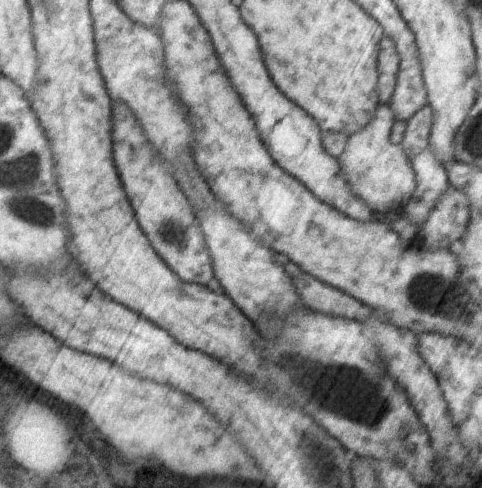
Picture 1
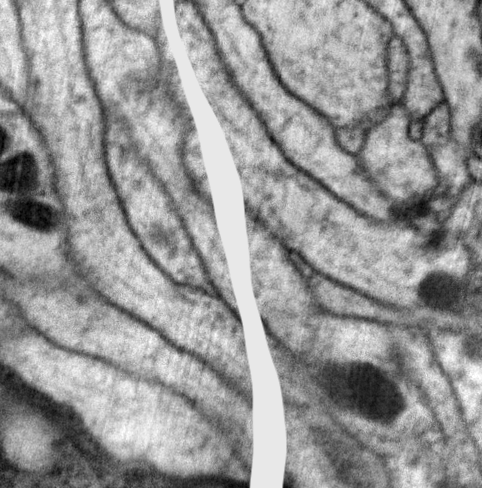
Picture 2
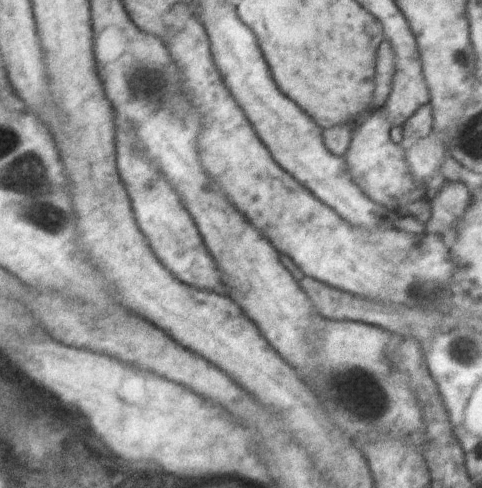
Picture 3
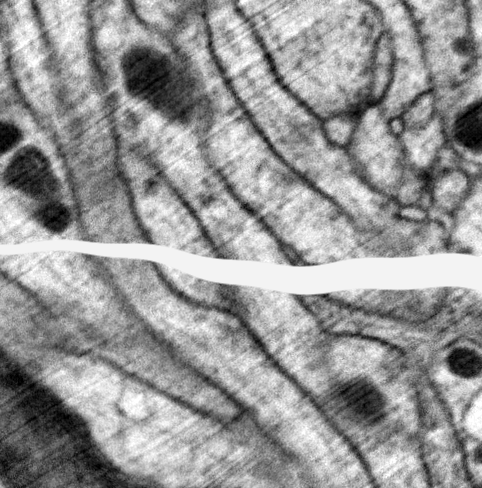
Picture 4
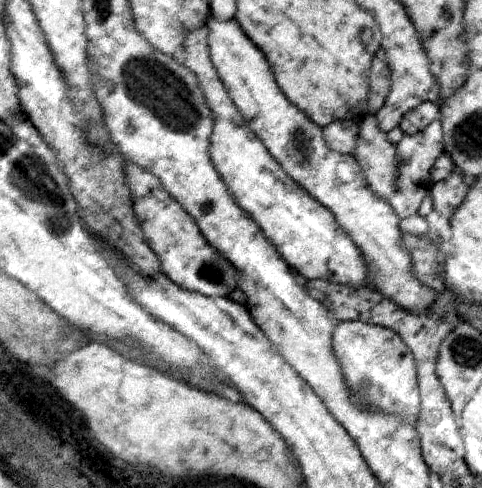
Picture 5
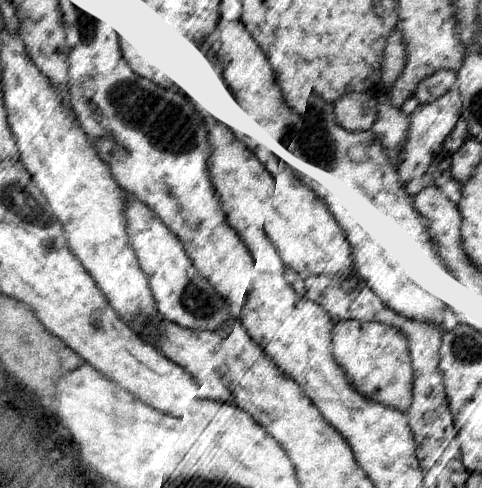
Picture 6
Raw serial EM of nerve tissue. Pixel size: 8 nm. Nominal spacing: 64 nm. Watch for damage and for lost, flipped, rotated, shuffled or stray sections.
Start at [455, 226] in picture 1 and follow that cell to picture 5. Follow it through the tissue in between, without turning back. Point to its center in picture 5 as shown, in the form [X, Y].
[446, 195]

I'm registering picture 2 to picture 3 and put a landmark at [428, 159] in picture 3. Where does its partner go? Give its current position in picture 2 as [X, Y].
[450, 156]

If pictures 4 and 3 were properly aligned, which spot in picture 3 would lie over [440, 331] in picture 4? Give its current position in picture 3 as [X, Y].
[441, 316]

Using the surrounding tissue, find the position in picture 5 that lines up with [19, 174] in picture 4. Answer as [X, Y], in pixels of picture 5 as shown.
[19, 178]

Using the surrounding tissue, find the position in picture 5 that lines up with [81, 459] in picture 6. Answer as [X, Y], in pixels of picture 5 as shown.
[92, 439]

